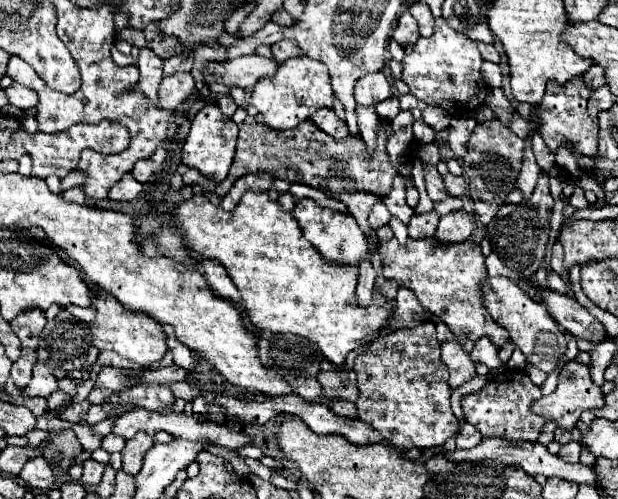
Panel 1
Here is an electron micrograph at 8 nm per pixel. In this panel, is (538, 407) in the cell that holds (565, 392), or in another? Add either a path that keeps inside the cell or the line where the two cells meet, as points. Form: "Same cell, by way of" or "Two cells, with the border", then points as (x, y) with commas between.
Same cell, by way of (550, 408)

